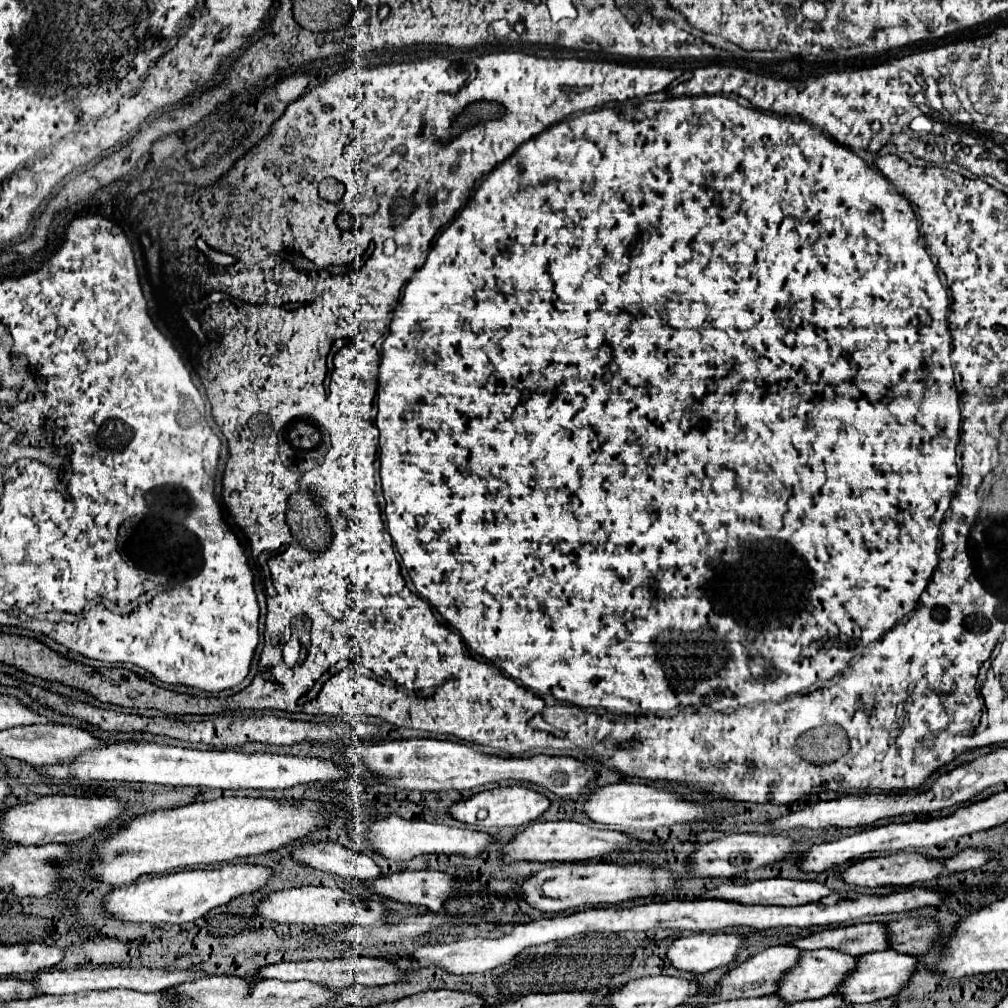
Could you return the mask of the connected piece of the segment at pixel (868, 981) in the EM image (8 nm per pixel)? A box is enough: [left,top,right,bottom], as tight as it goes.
[833,951,917,1005]

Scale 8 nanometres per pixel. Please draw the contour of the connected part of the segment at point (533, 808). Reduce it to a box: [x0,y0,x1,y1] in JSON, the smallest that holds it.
[449,785,549,827]

